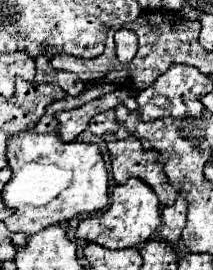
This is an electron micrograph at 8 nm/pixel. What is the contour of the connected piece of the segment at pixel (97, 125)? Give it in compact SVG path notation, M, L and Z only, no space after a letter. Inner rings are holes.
M102 111L92 117L90 121L90 131L98 137L104 137L106 133L118 133L120 125L114 119L114 111Z

